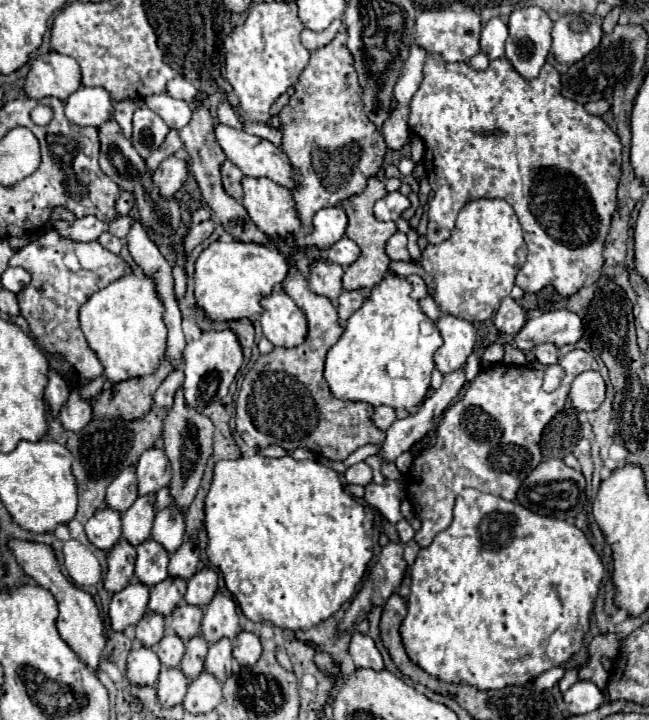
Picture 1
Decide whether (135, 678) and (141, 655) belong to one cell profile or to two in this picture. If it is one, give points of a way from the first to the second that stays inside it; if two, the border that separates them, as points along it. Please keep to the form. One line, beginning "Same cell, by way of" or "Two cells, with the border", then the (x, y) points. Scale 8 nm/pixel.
Same cell, by way of (136, 667)

